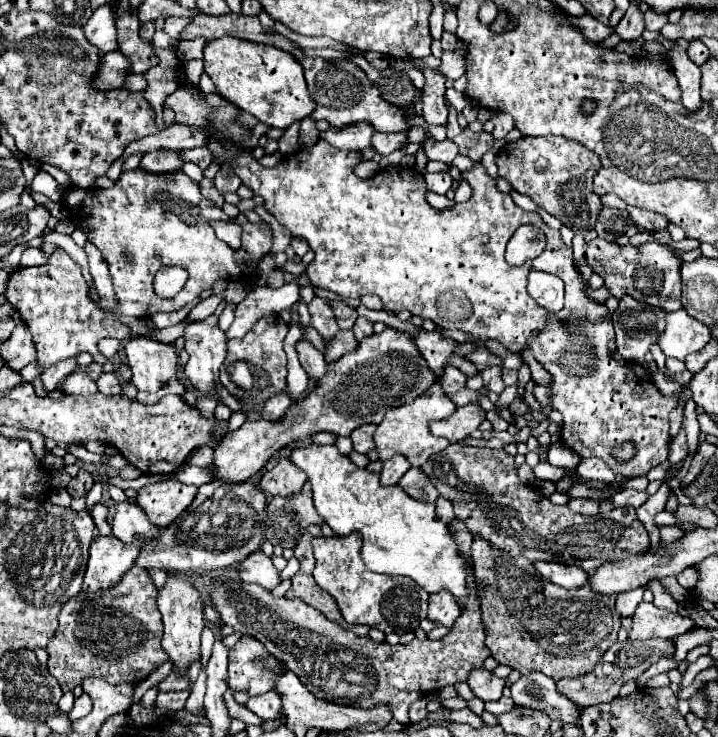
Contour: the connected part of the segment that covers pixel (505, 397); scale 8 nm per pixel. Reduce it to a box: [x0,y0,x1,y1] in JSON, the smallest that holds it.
[495,385,517,409]

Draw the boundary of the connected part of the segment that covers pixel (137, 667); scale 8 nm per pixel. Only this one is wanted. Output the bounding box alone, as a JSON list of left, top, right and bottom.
[47,567,167,685]

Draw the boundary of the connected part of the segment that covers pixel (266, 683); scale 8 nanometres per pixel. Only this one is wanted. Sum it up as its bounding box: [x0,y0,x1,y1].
[229,635,283,697]

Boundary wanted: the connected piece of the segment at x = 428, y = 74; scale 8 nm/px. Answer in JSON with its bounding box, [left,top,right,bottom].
[421,67,447,127]

